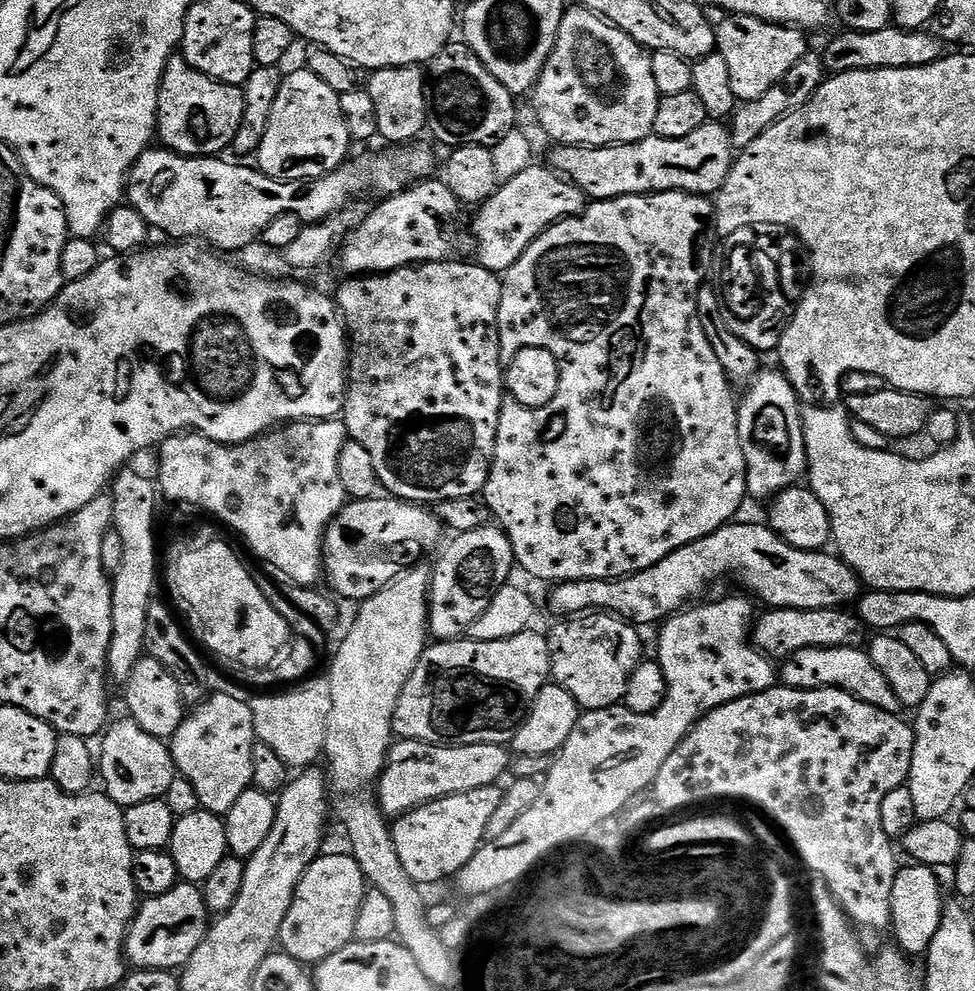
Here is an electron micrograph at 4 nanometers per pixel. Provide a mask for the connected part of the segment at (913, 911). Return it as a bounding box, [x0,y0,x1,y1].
[890,862,946,958]

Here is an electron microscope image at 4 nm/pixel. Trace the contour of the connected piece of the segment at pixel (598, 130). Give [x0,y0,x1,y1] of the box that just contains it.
[531,6,661,148]

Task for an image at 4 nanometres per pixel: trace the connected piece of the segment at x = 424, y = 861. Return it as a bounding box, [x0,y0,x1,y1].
[390,784,504,882]

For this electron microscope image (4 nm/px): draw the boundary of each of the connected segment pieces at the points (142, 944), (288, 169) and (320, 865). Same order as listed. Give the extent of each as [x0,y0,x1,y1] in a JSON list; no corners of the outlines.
[[124,882,210,970],[254,66,354,180],[279,854,366,966]]

